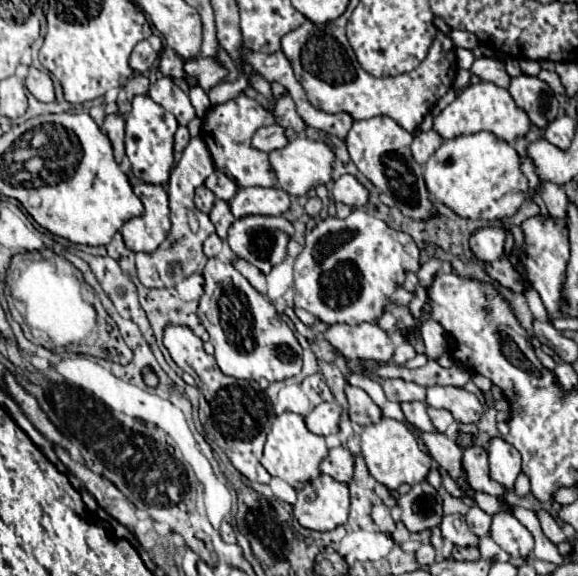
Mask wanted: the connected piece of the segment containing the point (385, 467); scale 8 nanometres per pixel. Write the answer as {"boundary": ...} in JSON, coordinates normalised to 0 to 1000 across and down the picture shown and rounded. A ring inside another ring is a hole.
{"boundary":[[[661,722],[657,733],[637,736],[637,740],[626,743],[623,778],[626,778],[626,792],[633,799],[633,809],[637,809],[640,823],[675,851],[685,851],[692,840],[709,840],[713,844],[720,837],[730,837],[737,830],[744,809],[747,809],[744,792],[737,792],[727,781],[716,753],[696,733],[668,726],[668,722]]]}

